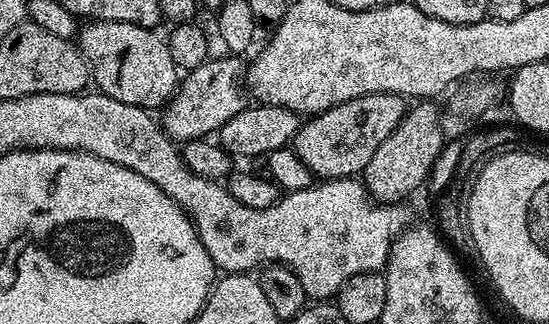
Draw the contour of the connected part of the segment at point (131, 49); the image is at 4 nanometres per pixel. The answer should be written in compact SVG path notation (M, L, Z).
M88 21L79 28L78 46L84 60L88 62L90 79L97 83L99 94L114 97L114 101L126 101L126 105L134 105L145 109L163 108L164 104L178 90L178 69L174 65L174 57L170 57L170 49L163 38L156 36L151 27L139 27L133 23L115 23L114 21Z

